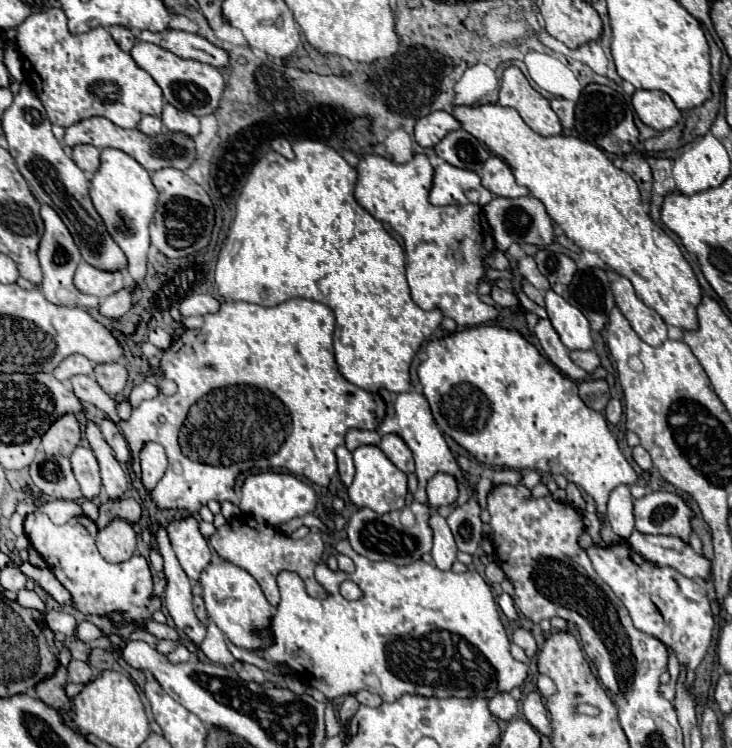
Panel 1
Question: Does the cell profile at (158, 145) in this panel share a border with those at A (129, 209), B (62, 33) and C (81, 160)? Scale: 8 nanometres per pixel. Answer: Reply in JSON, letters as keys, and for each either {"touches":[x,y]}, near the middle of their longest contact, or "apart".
{"A":{"touches":[129,156]},"B":{"touches":[105,118]},"C":{"touches":[86,144]}}

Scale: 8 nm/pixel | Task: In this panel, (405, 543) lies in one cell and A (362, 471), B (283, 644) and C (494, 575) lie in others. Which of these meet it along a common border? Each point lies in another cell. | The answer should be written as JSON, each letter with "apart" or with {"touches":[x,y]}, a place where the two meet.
{"A":{"touches":[377,513]},"B":{"touches":[376,560]},"C":"apart"}

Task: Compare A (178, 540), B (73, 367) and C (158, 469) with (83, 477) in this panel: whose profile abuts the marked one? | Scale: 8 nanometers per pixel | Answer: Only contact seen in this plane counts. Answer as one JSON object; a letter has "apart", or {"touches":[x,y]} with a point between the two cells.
{"A":"apart","B":"apart","C":"apart"}

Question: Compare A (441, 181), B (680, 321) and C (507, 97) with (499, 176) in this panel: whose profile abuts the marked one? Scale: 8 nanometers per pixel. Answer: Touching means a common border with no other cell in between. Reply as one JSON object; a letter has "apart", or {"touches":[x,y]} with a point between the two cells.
{"A":{"touches":[484,186]},"B":{"touches":[512,172]},"C":"apart"}

